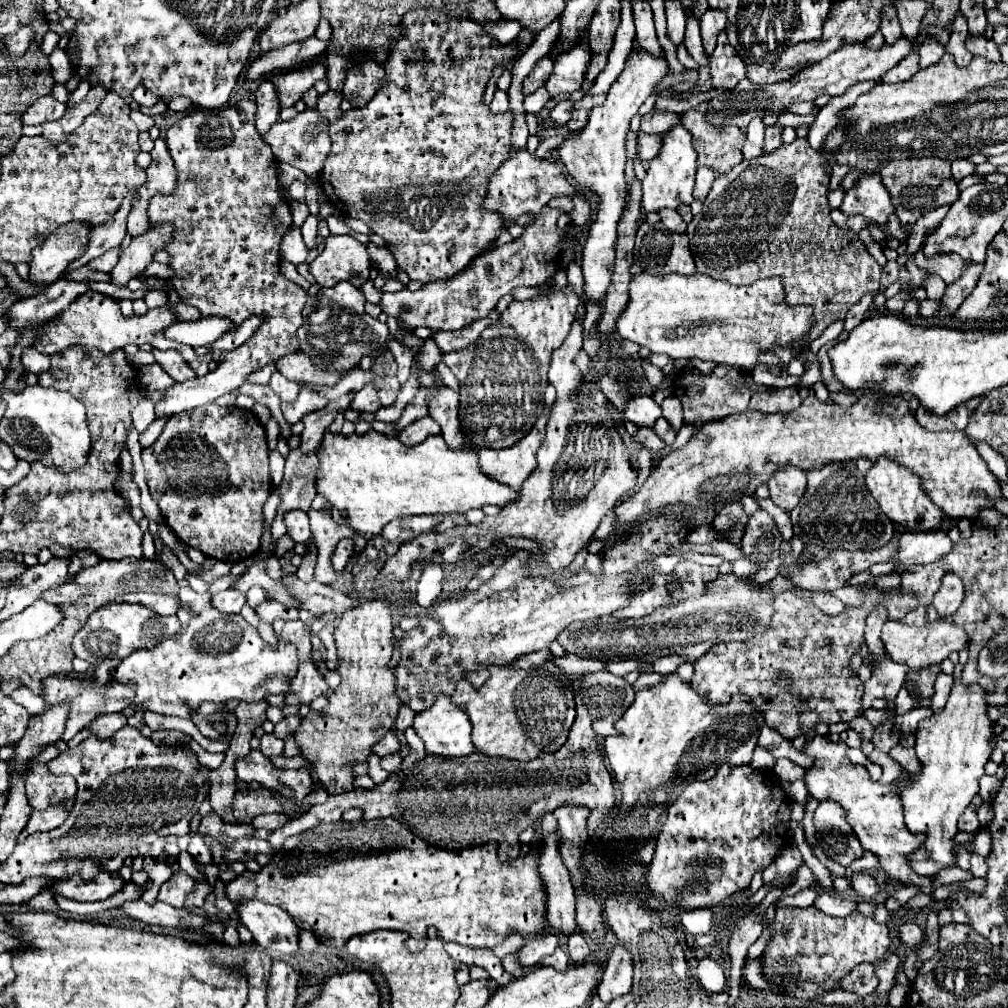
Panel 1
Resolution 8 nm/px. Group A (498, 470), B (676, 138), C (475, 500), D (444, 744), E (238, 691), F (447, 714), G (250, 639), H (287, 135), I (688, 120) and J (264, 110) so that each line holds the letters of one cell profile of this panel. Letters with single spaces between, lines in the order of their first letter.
A
B
C
D F
E G
H
I
J

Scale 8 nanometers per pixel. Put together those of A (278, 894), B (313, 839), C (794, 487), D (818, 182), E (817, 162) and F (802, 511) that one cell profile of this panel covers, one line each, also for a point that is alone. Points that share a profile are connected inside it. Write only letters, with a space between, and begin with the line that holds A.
A B
C
D E
F

